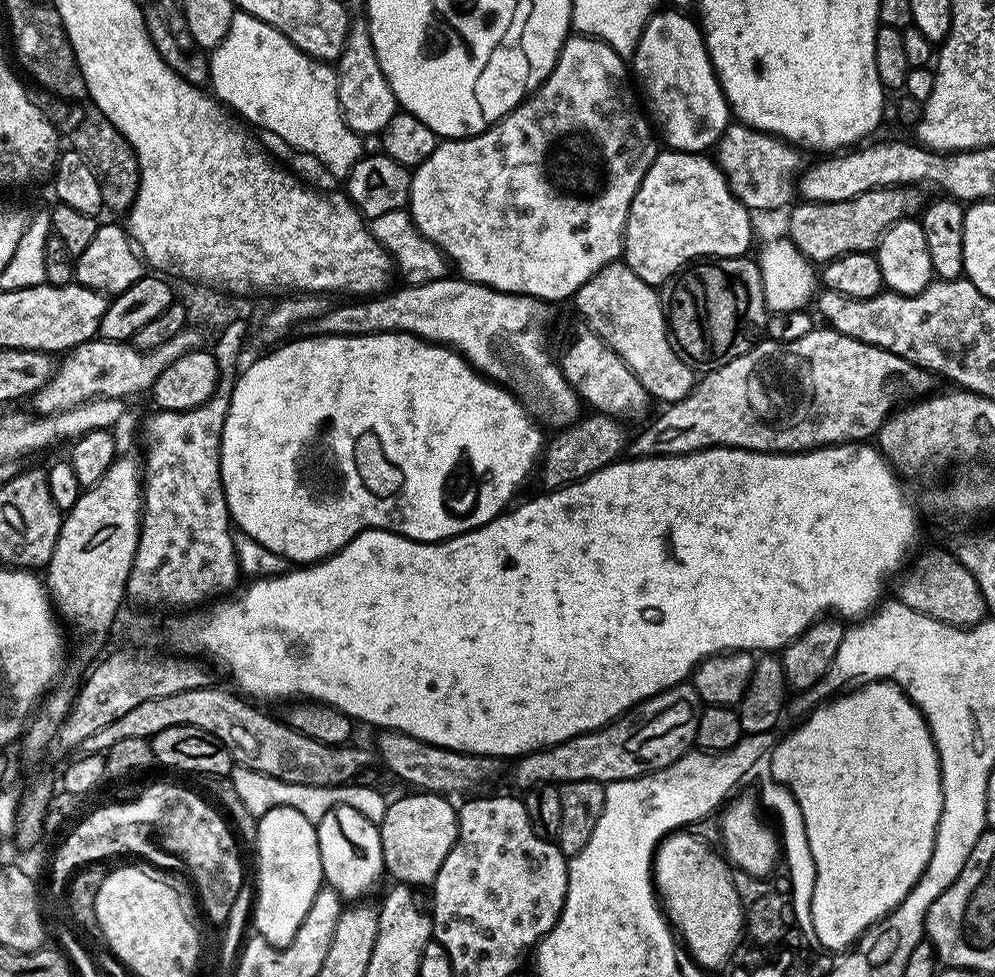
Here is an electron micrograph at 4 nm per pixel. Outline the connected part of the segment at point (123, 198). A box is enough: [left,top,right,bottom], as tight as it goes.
[72,108,140,215]

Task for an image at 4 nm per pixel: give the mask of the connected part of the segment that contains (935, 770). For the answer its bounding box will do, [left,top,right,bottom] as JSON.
[770,682,944,954]

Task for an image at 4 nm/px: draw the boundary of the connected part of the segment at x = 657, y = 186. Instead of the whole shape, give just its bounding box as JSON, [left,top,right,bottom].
[622,150,754,286]

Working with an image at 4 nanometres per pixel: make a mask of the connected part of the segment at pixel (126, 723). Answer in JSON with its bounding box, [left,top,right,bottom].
[82,687,374,788]

